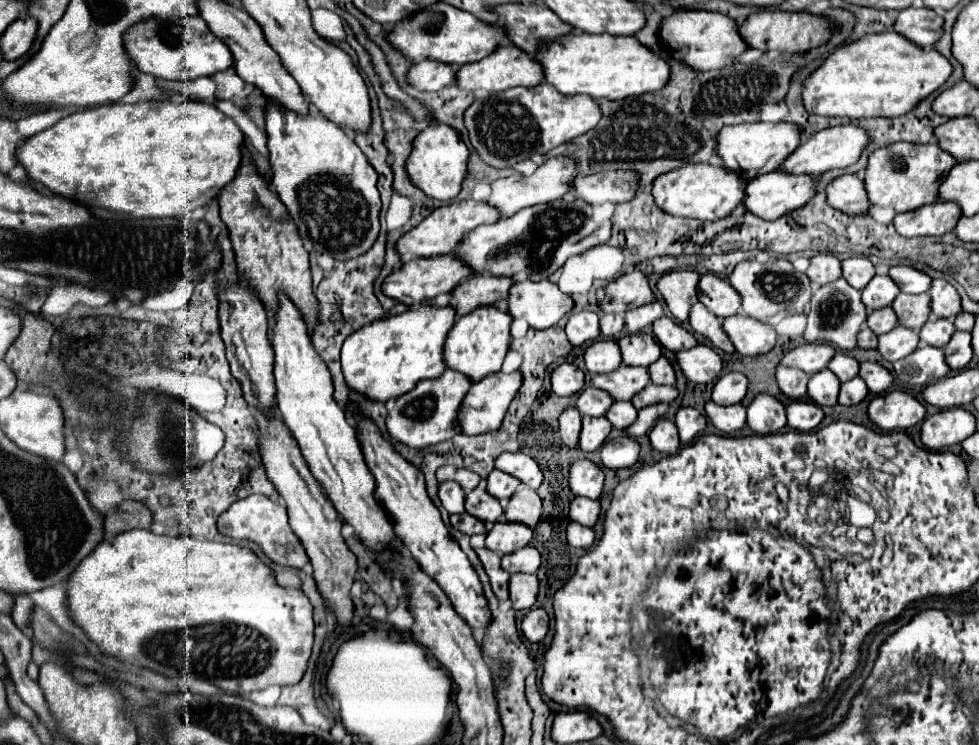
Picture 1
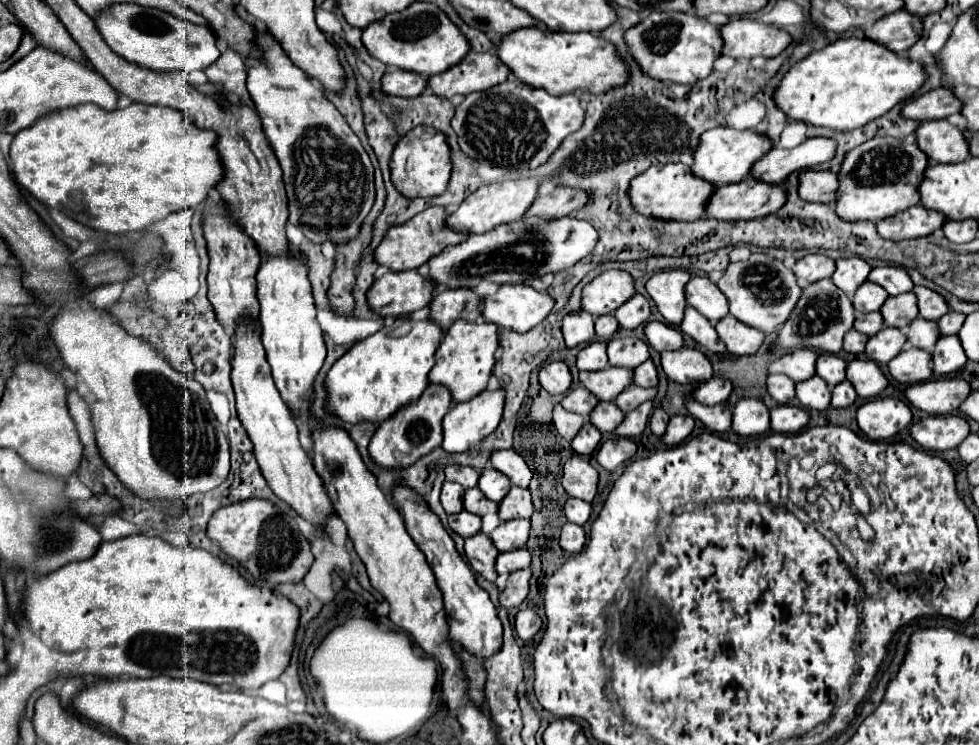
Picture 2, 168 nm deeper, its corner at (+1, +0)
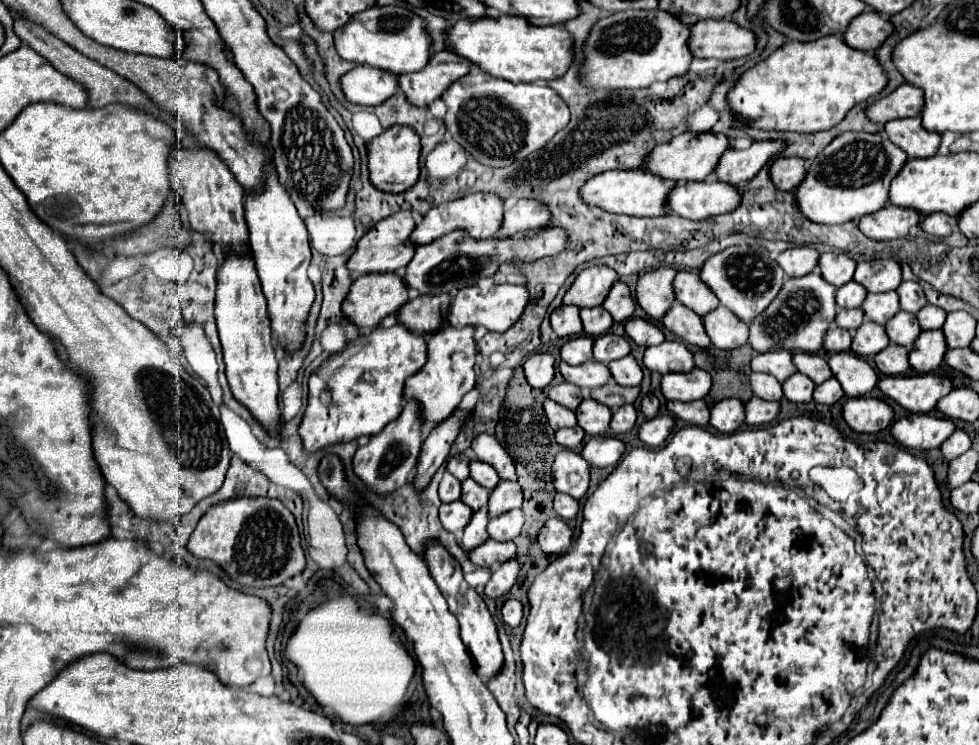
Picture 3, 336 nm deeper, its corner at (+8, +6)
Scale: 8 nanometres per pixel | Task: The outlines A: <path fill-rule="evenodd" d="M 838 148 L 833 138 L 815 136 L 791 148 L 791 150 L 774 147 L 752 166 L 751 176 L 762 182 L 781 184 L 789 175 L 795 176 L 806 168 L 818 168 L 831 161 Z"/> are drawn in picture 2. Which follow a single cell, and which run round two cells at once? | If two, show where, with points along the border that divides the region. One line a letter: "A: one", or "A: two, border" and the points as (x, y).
A: one

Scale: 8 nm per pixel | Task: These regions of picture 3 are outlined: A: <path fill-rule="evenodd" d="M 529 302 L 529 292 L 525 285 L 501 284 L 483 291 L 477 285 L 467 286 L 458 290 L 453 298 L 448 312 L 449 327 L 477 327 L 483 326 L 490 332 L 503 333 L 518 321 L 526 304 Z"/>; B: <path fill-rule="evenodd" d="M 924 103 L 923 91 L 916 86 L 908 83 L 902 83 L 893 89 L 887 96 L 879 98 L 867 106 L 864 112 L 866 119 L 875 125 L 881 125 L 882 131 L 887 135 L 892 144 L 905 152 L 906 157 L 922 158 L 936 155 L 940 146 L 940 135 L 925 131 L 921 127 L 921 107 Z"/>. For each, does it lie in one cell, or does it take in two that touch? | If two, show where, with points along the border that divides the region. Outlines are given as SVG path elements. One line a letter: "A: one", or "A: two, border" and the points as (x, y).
A: one
B: two, border (920, 117), (916, 115), (889, 119), (881, 125)

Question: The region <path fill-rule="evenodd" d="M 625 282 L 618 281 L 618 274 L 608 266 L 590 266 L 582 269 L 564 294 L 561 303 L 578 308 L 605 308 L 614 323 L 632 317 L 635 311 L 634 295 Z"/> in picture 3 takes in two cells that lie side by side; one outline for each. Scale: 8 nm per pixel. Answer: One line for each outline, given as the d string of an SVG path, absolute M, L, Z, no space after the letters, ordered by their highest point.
M606 265L582 269L564 294L561 303L578 308L601 306L610 288L617 281L617 272Z
M615 282L602 303L602 307L610 312L614 323L624 323L635 311L634 295L628 287L625 282Z

